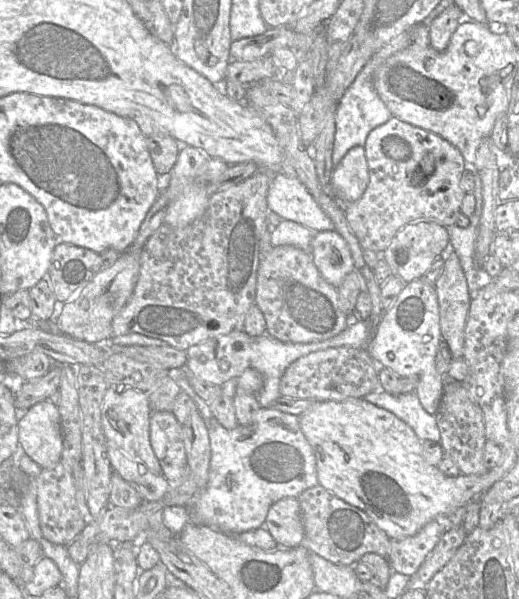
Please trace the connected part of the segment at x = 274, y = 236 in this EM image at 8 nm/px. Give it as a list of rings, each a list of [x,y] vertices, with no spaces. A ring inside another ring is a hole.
[[[282,220],[277,227],[269,223],[268,230],[271,233],[272,247],[291,245],[311,253],[315,233],[306,226],[291,220]]]

